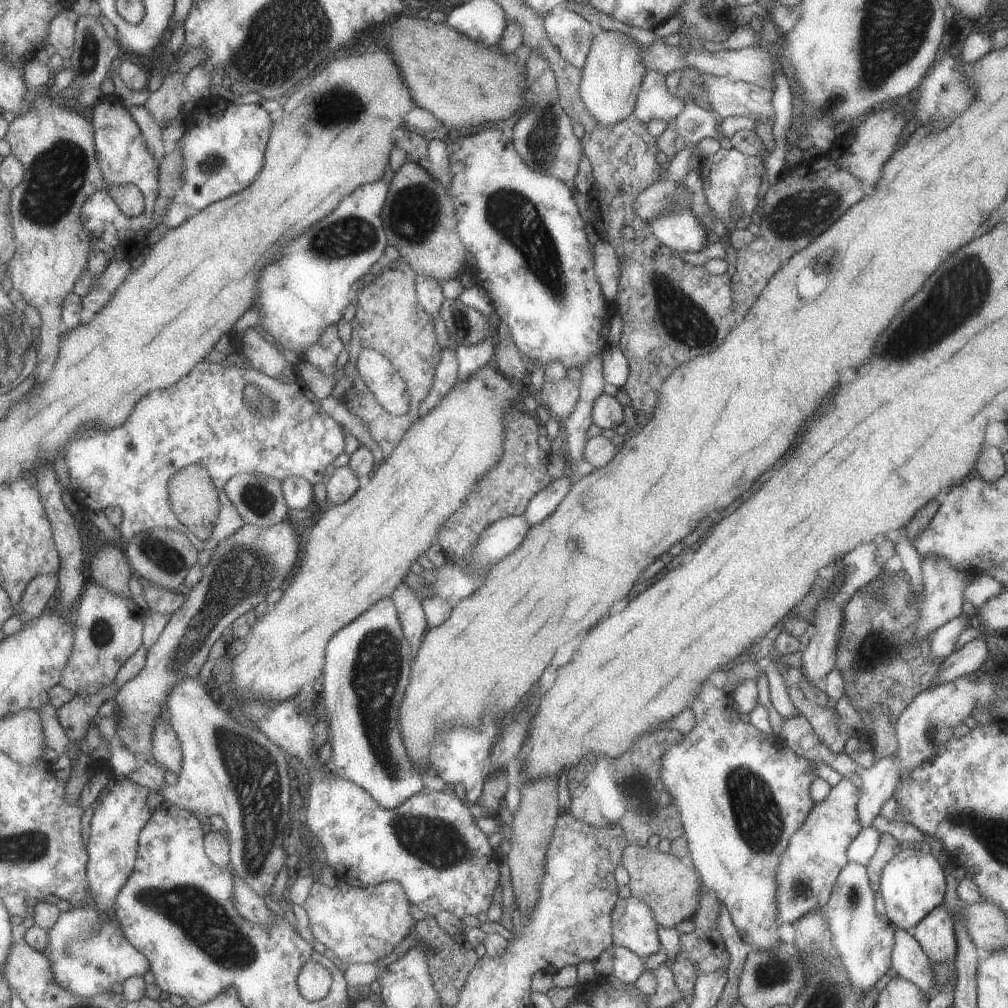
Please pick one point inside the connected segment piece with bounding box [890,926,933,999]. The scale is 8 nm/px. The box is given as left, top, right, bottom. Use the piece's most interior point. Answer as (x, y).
(907, 959)

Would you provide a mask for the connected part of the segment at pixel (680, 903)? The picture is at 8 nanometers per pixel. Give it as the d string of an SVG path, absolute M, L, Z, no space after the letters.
M627 844L622 854L622 865L628 874L630 896L650 907L658 926L674 928L682 920L689 920L698 907L699 876L694 867L687 867L670 852Z

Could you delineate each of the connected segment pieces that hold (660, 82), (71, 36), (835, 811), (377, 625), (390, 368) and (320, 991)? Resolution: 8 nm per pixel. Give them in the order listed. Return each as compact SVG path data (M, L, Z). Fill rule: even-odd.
M654 68L645 72L633 112L640 123L659 119L668 124L683 110L683 101L667 92L664 77Z
M73 8L59 13L50 24L48 44L68 63L73 58L76 48L75 30L78 27L79 17L73 15Z
M845 777L835 786L830 787L829 794L817 801L807 815L805 822L790 836L787 848L780 854L780 861L776 868L775 880L778 886L776 894L776 921L779 924L792 923L807 911L823 906L830 897L839 871L847 864L846 855L849 843L857 836L861 826L856 813L856 804L860 791Z
M392 596L385 597L330 640L320 680L323 711L332 730L331 767L334 773L359 783L388 809L397 809L414 794L425 791L423 778L414 771L400 727L401 705L414 669L414 648L405 638L398 606Z
M362 349L357 365L366 386L371 393L375 394L377 400L383 404L385 409L397 416L406 415L410 411L412 398L408 391L407 381L401 373L395 370L394 364L389 358L376 350Z
M316 962L307 964L298 978L302 993L311 1001L324 999L331 992L333 981L332 972Z

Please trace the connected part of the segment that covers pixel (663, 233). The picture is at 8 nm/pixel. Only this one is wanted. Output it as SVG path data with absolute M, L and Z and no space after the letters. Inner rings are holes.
M691 210L661 215L648 223L653 236L672 251L699 252L712 240Z

